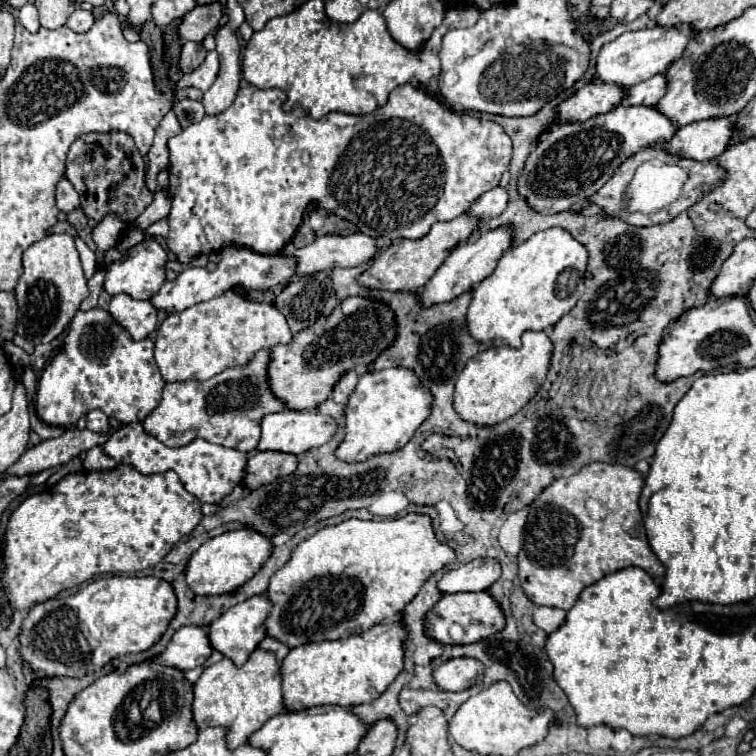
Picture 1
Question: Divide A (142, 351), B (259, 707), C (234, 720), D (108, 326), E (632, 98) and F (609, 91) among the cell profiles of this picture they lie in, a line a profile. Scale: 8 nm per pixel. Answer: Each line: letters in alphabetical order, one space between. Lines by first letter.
A D
B C
E
F

